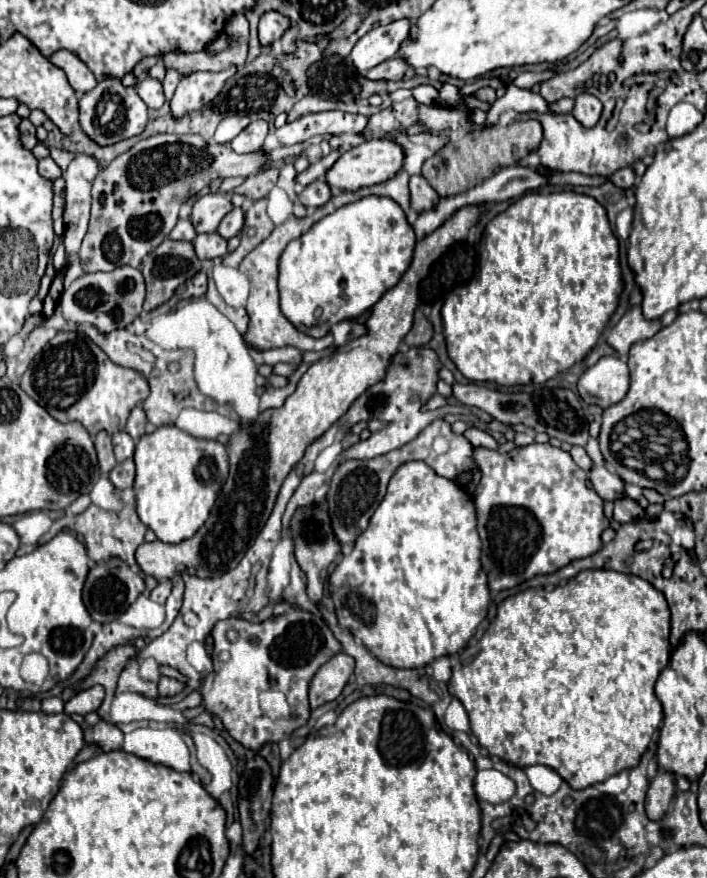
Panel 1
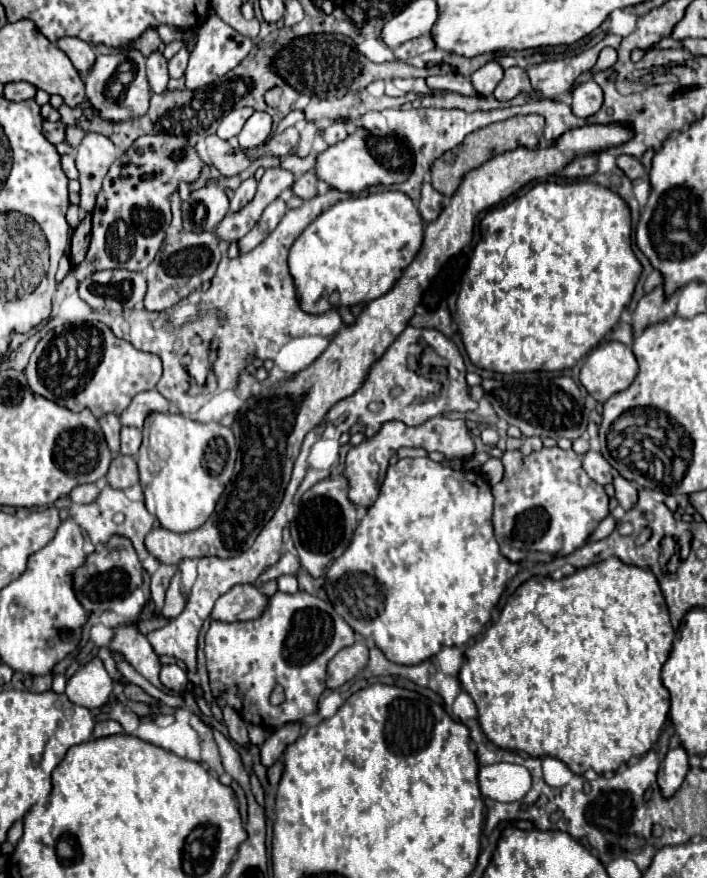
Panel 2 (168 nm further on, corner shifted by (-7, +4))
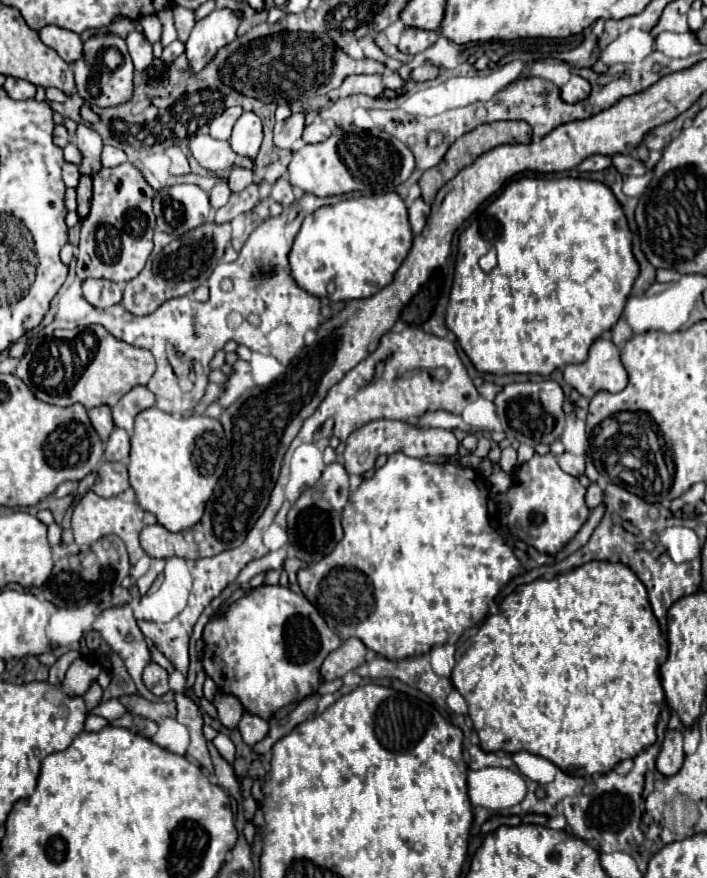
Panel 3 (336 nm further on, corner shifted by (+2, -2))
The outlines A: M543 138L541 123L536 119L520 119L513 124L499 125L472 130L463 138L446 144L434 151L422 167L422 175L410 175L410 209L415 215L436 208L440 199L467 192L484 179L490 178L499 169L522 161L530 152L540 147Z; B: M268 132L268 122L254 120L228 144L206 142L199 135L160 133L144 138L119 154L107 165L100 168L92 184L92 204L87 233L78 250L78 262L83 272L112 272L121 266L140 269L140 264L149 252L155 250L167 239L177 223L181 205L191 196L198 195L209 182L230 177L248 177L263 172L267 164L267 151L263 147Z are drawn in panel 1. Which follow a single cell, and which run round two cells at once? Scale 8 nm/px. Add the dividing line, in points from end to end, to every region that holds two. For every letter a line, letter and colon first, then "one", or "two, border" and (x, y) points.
A: two, border (422, 174), (431, 186), (440, 198)
B: two, border (230, 143), (230, 147), (236, 153), (246, 153), (261, 147)

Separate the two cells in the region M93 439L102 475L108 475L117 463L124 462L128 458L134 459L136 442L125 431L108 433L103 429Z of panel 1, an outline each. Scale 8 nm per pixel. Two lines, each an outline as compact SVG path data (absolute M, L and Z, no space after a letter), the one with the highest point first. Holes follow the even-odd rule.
M103 429L93 439L100 471L102 475L108 475L108 472L117 465L112 444L112 433Z
M125 431L112 433L112 444L117 463L124 462L128 458L134 459L136 442Z

